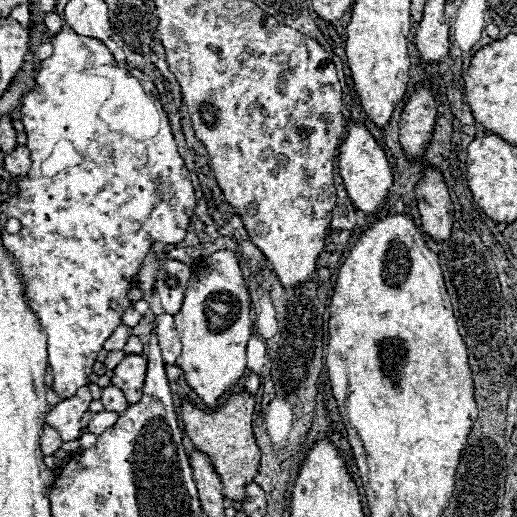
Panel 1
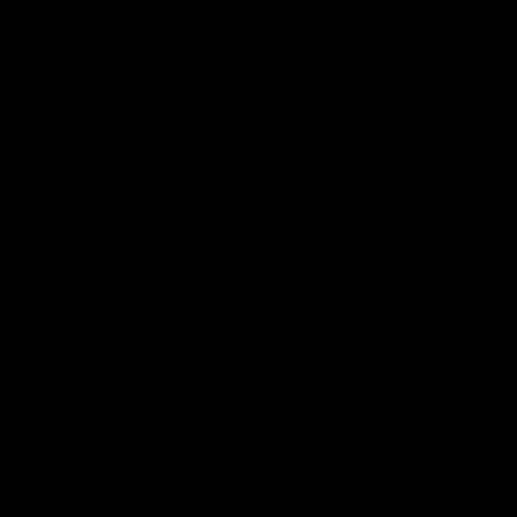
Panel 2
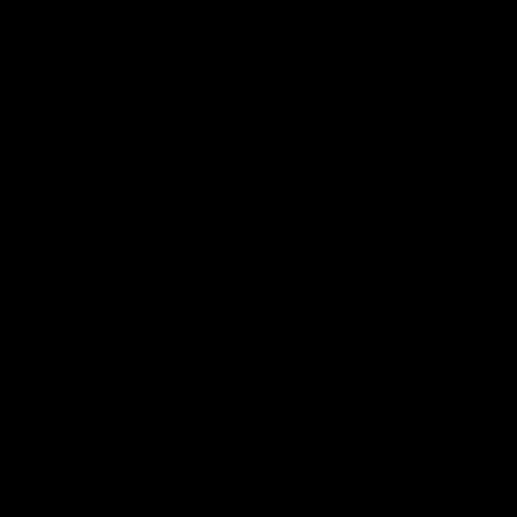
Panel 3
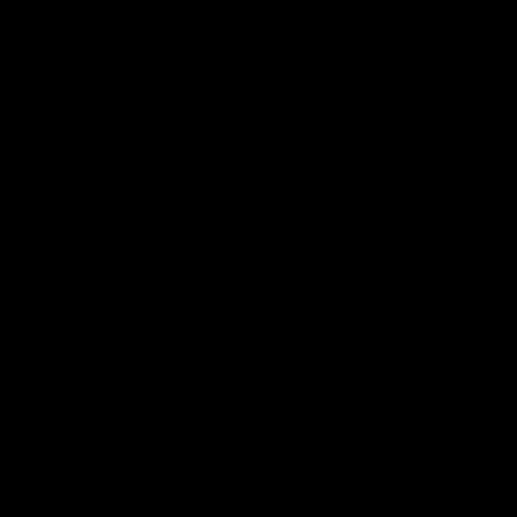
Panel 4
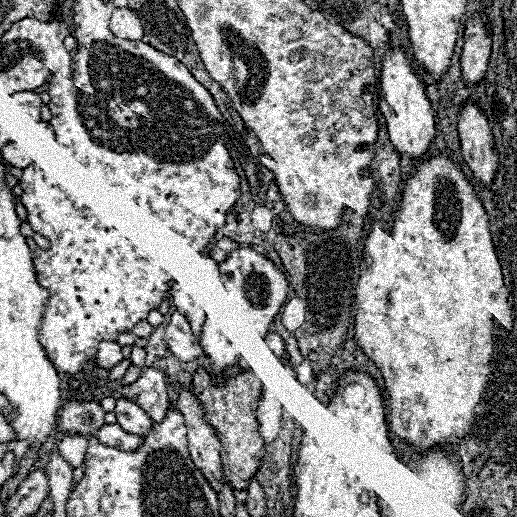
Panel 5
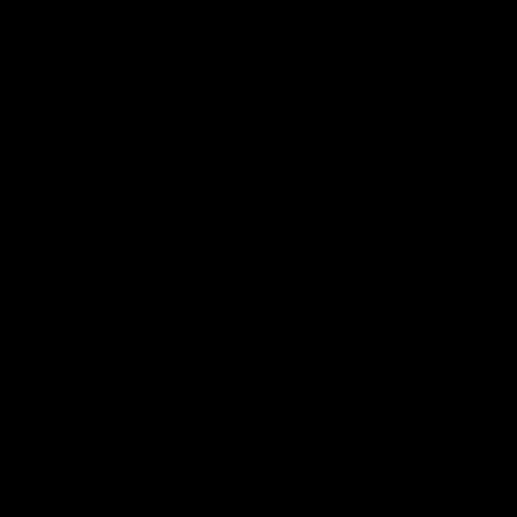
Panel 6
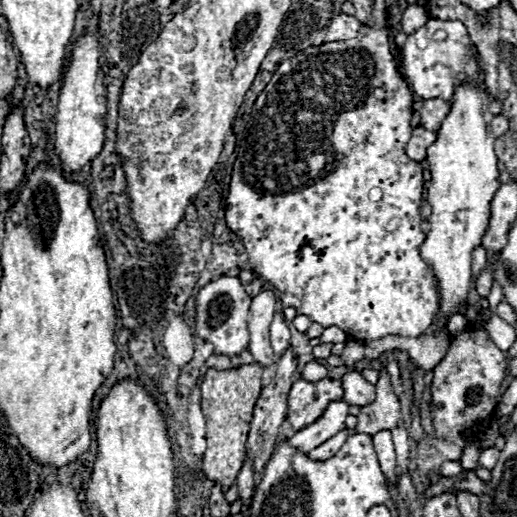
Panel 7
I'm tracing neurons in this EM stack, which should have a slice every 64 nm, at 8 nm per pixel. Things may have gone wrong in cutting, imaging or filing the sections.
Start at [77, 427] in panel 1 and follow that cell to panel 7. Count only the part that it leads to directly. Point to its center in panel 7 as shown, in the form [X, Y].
[382, 442]

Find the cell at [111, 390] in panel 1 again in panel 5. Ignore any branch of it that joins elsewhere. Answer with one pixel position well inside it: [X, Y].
[128, 417]

